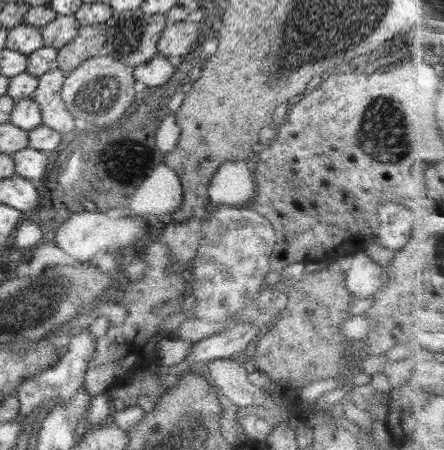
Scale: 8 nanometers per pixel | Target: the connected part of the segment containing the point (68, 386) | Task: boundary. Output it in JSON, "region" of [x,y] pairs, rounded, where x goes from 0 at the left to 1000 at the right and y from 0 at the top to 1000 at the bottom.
{"region":[[[196,729],[173,738],[173,742],[158,749],[151,771],[140,778],[135,800],[119,816],[52,844],[52,851],[36,871],[36,880],[43,884],[43,918],[38,929],[50,940],[79,909],[88,891],[101,887],[110,891],[115,887],[119,891],[155,891],[162,882],[171,880],[176,864],[189,860],[200,800],[216,782],[218,753]]]}

